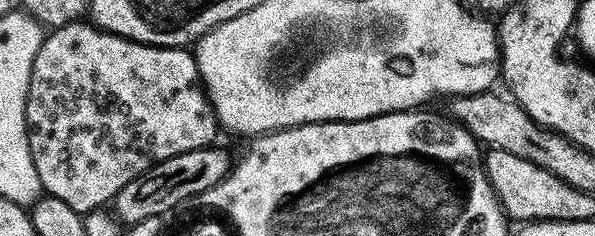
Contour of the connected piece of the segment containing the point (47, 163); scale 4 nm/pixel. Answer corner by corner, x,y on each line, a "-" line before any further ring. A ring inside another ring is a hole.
87,20
66,22
64,26
54,27
44,37
41,48
33,60
33,72
29,80
27,93
27,139
33,156
33,168
37,168
37,176
41,180
44,191
57,200
65,200
69,208
81,215
87,215
92,210
106,207
129,184
129,180
137,180
149,168
169,160
173,156
181,156
181,152
193,152
202,146
210,146
216,141
215,133
220,133
221,127
215,117
215,109
207,99
207,92
199,81
199,69
195,63
194,53
187,48
173,46
148,46
145,42
135,42
132,38
123,38
120,34
110,34

